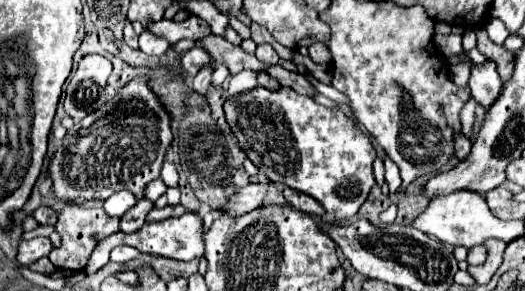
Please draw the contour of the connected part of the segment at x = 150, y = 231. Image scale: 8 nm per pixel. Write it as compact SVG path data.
M186 212L182 216L172 216L168 220L162 222L146 222L142 230L134 232L134 234L124 234L124 232L116 232L108 238L104 238L92 252L90 262L86 266L86 274L94 274L98 272L102 266L108 264L108 254L112 248L116 246L134 246L136 250L144 252L144 254L152 254L152 256L164 256L164 258L172 258L172 260L192 260L192 258L200 258L204 254L204 244L202 244L202 220L198 214Z

